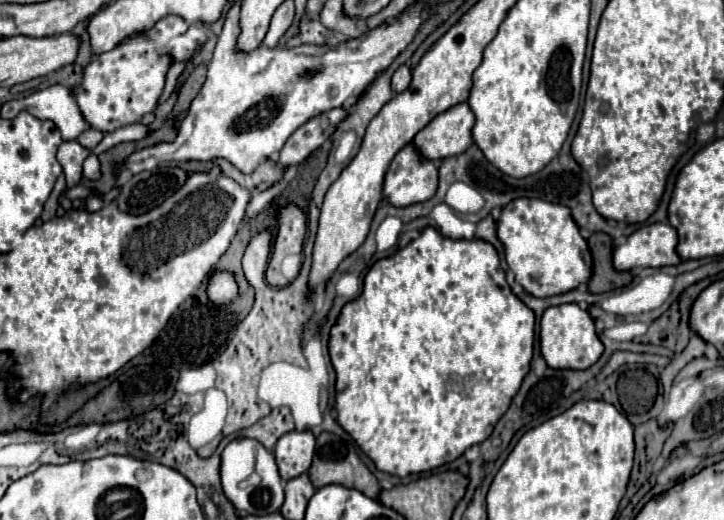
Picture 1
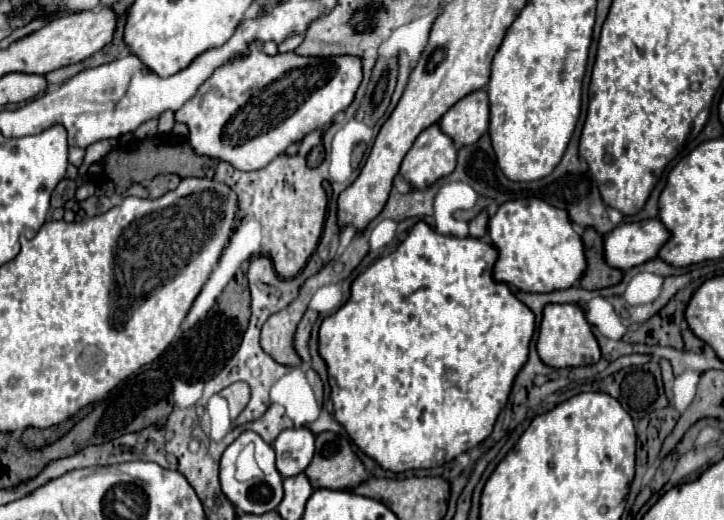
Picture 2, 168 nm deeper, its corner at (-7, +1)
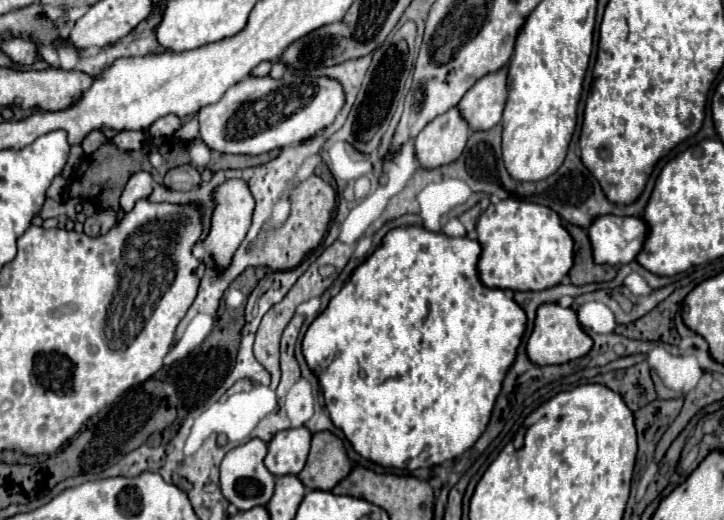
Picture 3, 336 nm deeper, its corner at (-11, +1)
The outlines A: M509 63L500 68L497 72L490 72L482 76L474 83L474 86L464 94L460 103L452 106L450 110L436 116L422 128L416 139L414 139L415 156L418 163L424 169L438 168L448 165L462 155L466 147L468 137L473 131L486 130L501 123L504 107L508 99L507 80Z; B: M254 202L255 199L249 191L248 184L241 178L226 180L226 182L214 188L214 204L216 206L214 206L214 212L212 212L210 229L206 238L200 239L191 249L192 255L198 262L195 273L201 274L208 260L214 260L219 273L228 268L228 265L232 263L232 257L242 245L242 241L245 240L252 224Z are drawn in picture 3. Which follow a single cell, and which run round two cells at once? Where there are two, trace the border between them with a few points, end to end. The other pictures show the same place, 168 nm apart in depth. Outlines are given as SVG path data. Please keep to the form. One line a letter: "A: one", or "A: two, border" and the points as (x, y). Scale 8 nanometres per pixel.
A: two, border (457, 105), (459, 112), (472, 131)
B: one

